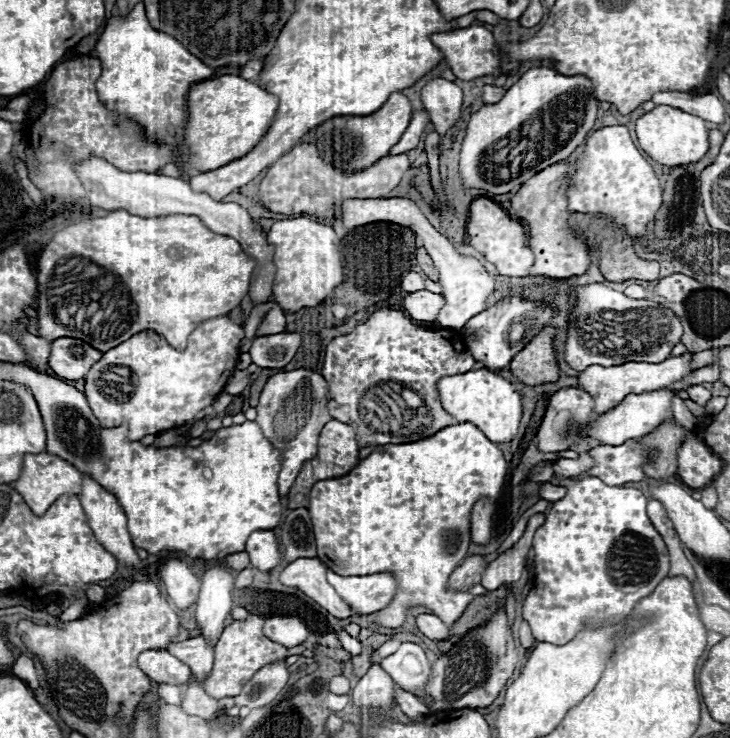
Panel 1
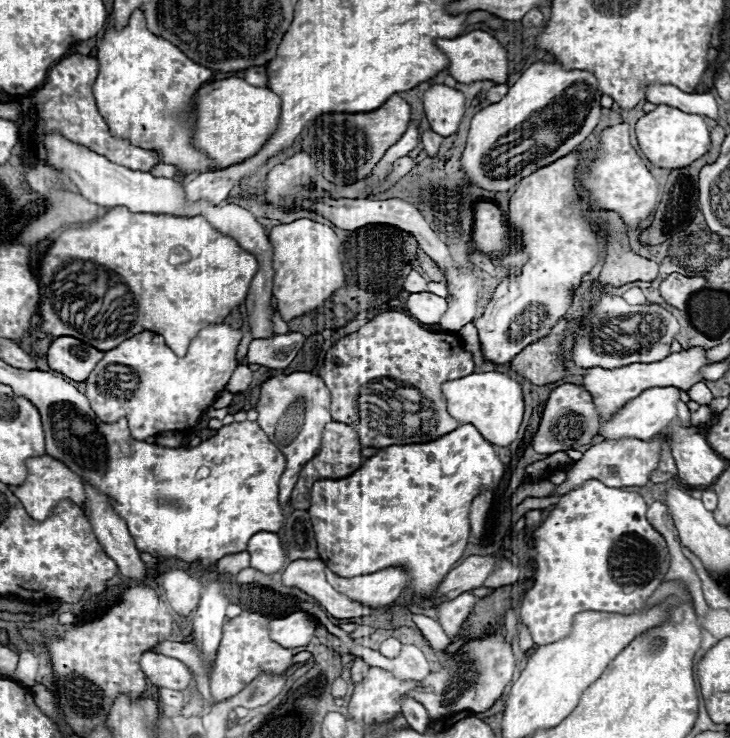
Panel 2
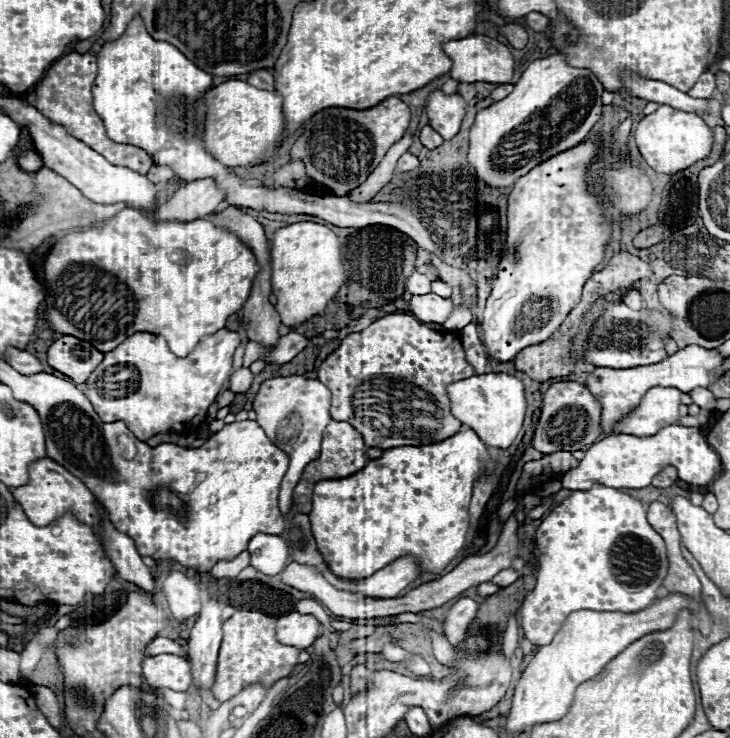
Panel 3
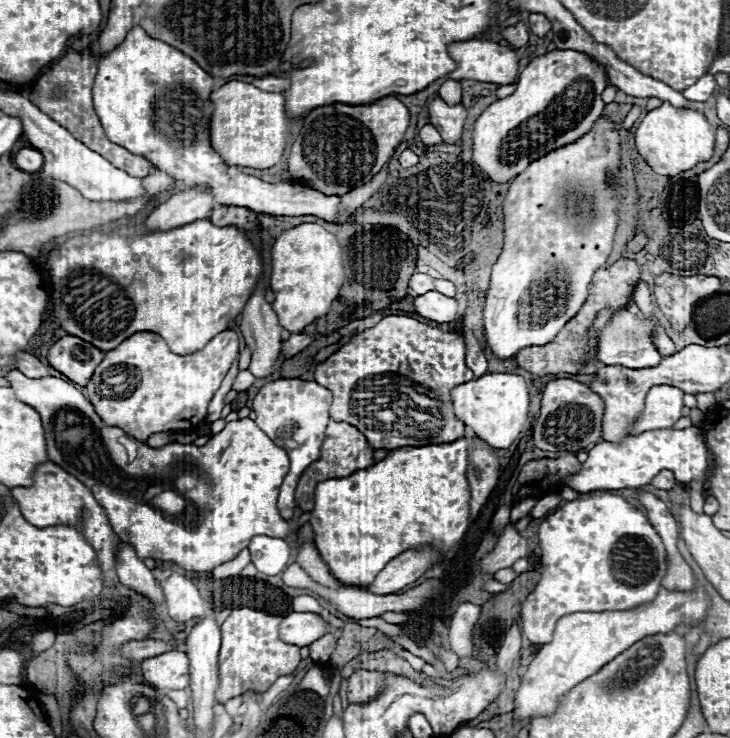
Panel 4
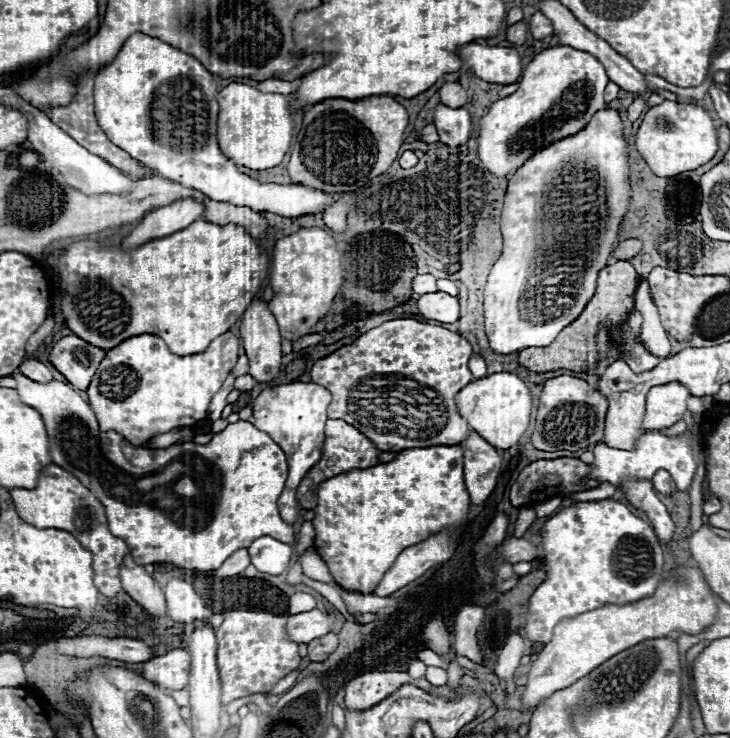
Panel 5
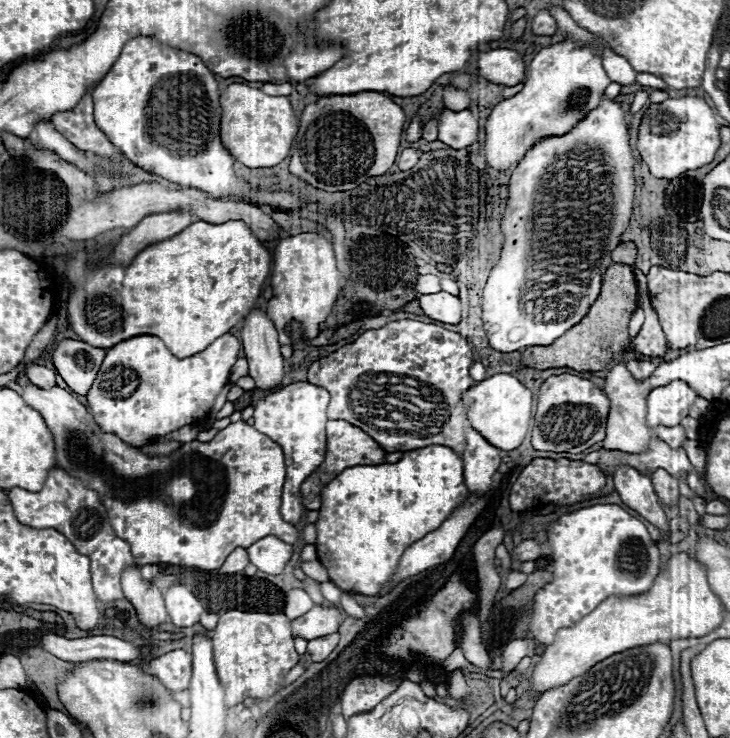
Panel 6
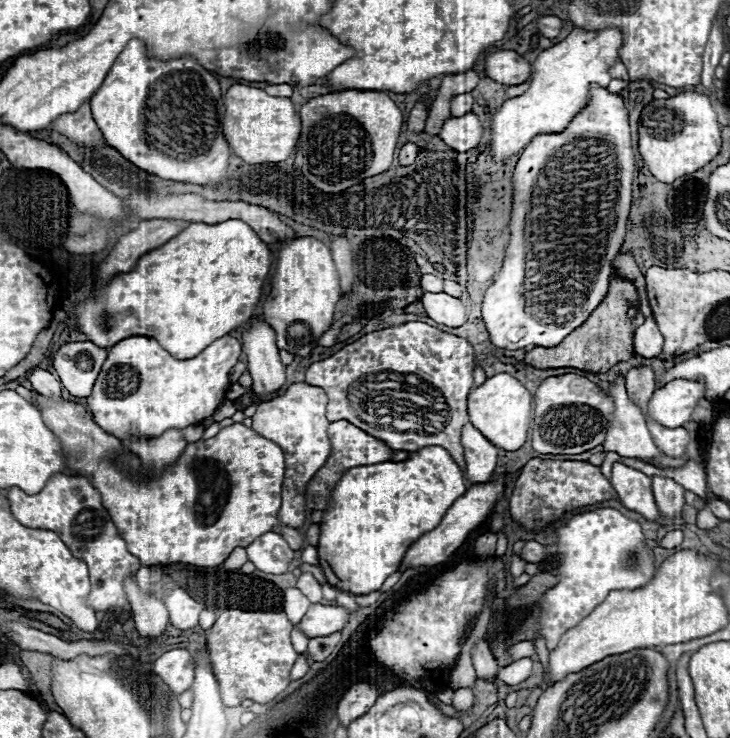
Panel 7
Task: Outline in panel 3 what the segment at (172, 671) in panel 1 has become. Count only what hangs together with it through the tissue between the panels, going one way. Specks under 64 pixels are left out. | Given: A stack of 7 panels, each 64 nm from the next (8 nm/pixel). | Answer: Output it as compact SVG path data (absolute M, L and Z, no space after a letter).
M176 654L146 656L142 662L142 674L152 688L170 688L184 692L192 684L190 662Z

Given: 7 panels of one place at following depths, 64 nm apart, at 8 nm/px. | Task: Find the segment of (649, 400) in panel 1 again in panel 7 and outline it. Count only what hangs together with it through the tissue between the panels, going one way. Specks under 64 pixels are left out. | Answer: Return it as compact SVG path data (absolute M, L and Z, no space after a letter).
M676 378L654 392L648 404L650 418L662 426L680 428L690 420L690 414L704 398L706 384L702 380Z

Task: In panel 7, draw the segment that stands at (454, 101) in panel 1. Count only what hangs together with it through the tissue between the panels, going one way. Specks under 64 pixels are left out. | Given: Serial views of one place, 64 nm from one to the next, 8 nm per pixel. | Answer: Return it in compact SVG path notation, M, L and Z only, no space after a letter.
M464 114L460 118L448 118L440 130L440 138L456 152L468 152L480 144L482 124L476 114Z

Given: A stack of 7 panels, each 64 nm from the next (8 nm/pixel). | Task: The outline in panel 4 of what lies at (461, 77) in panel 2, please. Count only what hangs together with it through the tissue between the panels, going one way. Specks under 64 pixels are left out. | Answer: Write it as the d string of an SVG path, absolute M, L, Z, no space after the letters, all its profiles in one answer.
M466 40L458 44L450 44L450 56L458 62L458 68L448 74L450 80L478 80L478 82L490 82L490 84L512 84L518 76L518 56L514 50L500 46L496 42L488 40Z

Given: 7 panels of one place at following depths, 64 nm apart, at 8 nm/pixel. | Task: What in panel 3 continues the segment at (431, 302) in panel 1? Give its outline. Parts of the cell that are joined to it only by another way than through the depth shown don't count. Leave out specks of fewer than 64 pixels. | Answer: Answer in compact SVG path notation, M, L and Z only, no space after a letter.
M434 292L412 296L410 310L420 322L436 322L442 324L454 310L454 302L450 298L442 298Z

